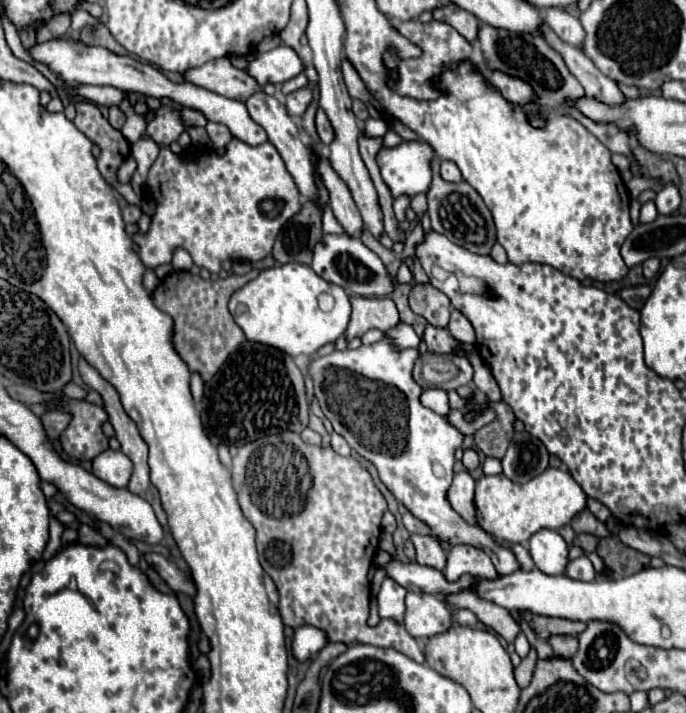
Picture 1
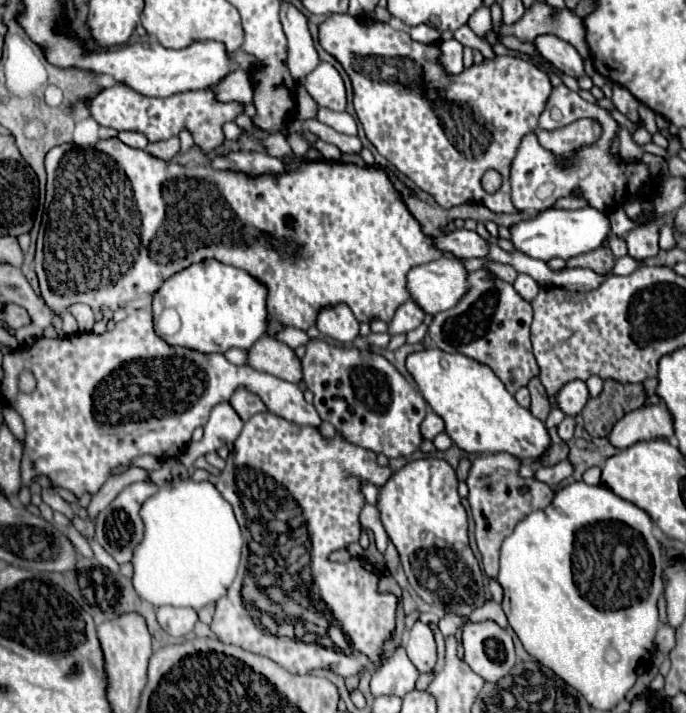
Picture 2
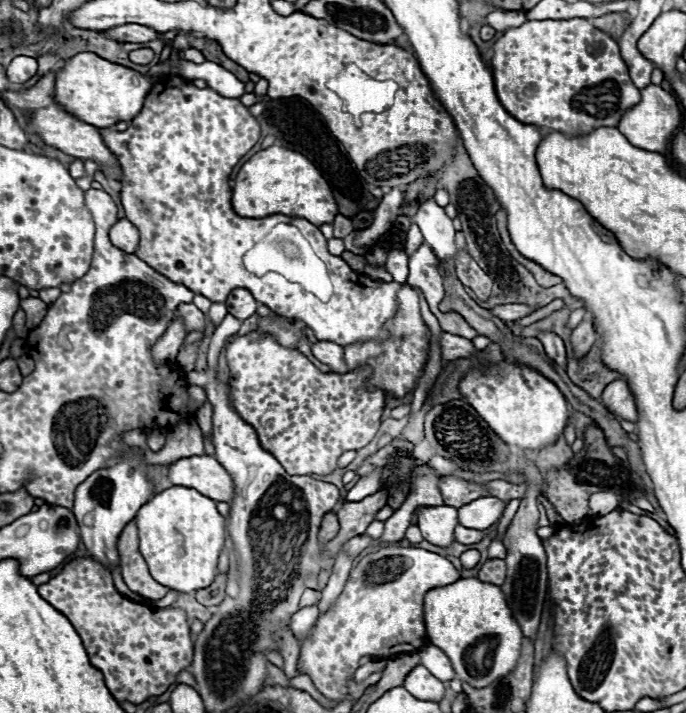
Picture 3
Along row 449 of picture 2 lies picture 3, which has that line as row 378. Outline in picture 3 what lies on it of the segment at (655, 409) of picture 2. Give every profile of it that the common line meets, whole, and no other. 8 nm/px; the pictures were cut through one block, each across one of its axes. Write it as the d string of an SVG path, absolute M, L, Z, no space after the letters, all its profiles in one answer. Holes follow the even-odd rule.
M618 378L614 382L610 382L604 388L602 394L602 402L606 404L606 408L610 412L614 412L618 418L626 418L636 422L638 420L638 412L636 412L636 402L632 396L632 390L628 386L628 382L624 378Z

